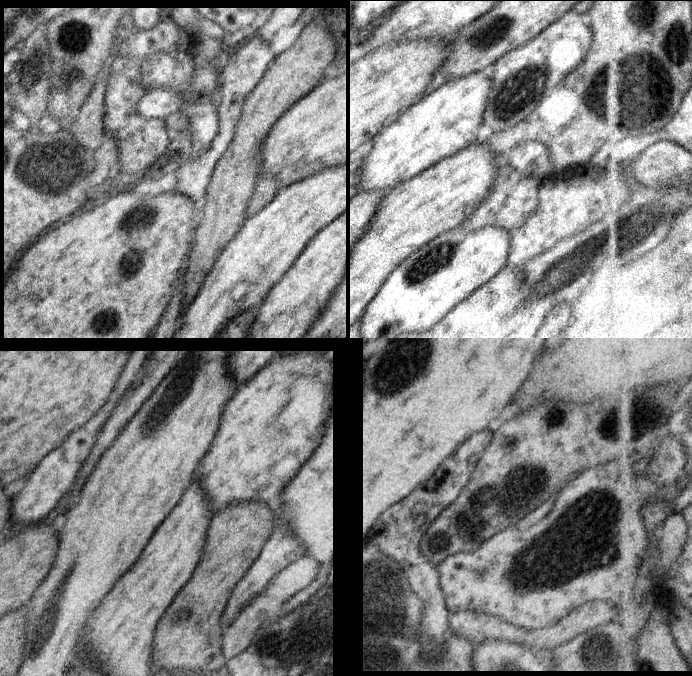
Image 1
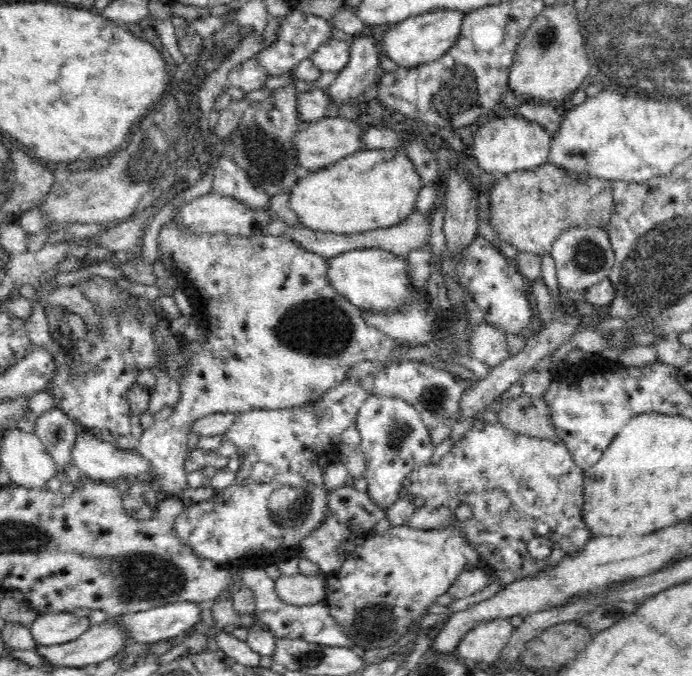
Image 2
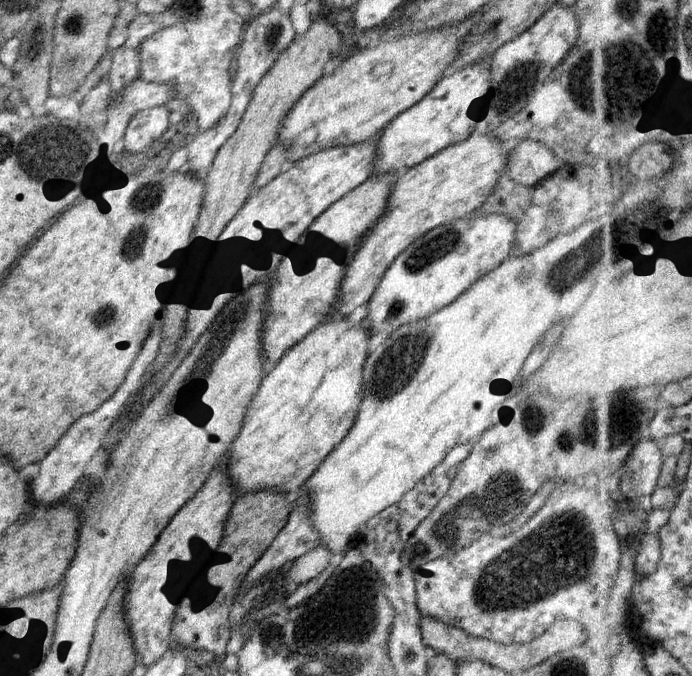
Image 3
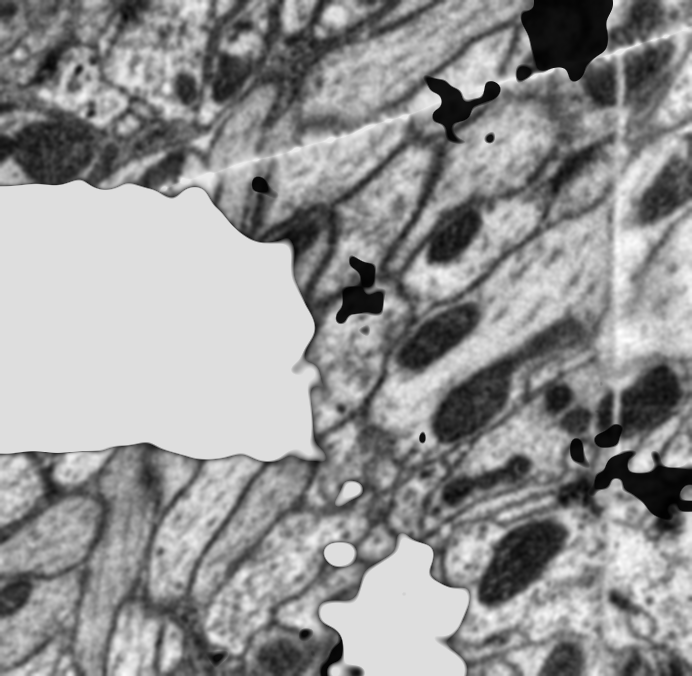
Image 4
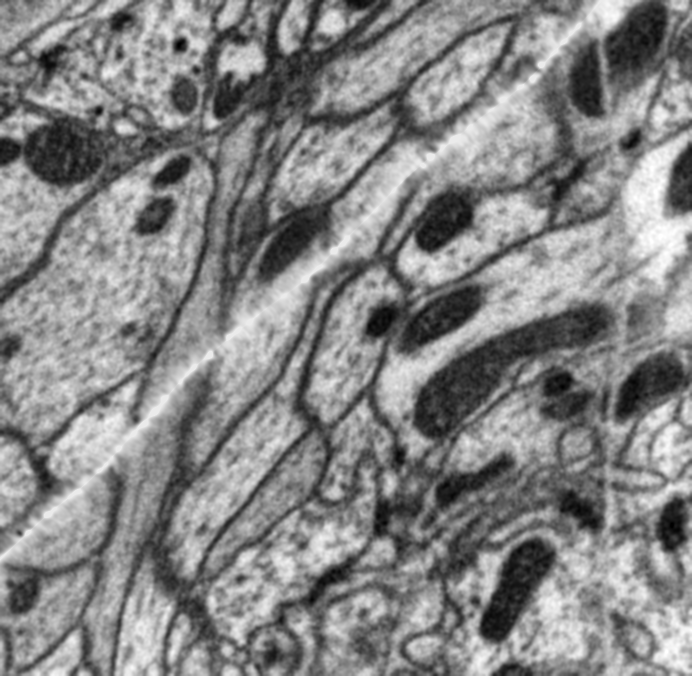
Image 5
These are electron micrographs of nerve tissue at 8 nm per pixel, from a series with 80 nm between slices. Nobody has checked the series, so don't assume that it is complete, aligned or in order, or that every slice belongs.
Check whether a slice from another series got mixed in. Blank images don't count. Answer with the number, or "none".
2

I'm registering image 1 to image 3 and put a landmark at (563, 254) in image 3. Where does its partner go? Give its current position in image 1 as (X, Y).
(566, 251)

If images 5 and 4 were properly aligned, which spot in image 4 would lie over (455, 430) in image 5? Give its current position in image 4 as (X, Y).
(471, 438)

